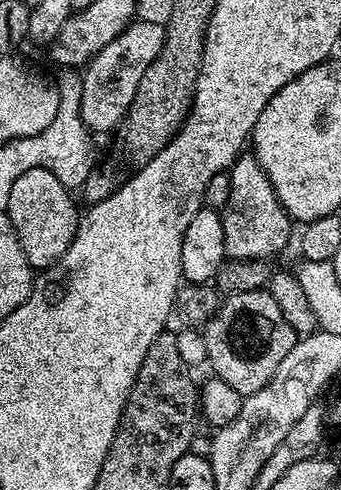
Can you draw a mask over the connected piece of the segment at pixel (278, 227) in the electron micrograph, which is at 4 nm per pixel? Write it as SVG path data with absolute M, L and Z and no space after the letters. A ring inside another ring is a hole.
M253 153L239 154L229 171L232 192L228 192L228 204L221 211L224 228L224 248L231 259L270 260L286 245L291 245L290 226L292 219L280 204L276 192L272 188L272 180L264 172Z

